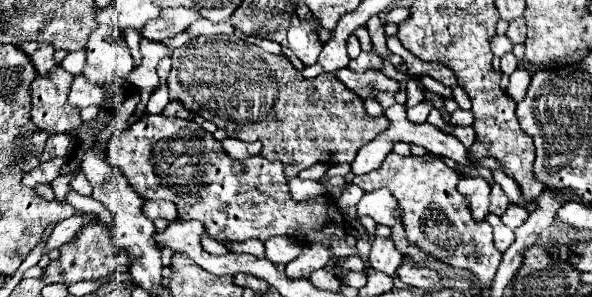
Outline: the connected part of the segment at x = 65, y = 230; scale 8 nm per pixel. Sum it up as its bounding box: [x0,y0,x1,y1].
[44,214,94,254]

